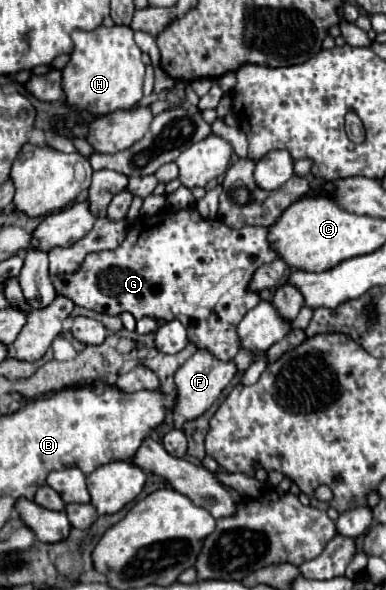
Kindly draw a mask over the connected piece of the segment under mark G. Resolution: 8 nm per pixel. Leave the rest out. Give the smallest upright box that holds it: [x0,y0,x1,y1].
[53,209,275,361]

